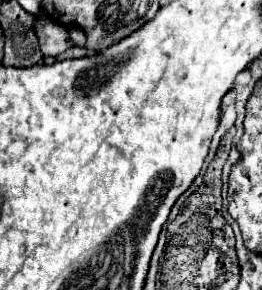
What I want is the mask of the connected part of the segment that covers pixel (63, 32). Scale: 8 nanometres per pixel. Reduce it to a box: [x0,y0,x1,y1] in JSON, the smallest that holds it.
[38,20,72,56]

